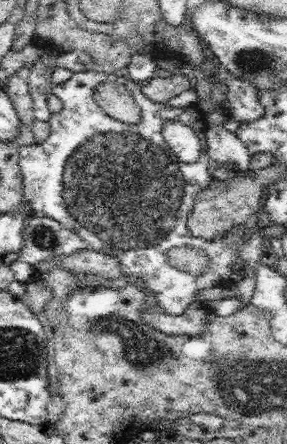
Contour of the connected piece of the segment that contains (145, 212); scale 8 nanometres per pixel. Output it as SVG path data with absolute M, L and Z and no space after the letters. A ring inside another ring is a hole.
M98 69L74 73L64 83L55 84L52 92L62 101L63 108L50 115L48 139L42 144L23 146L19 152L19 168L24 186L23 199L28 203L31 212L59 221L66 229L76 232L88 247L118 258L133 278L142 283L150 295L155 296L157 303L168 315L182 315L188 304L196 299L197 291L201 288L240 283L245 275L245 266L237 246L243 241L244 234L240 236L228 231L218 239L205 240L193 236L187 226L187 219L192 213L198 191L206 189L212 183L206 137L210 122L206 114L196 105L174 107L169 101L152 101L142 93L141 84L128 76L109 75ZM102 81L120 81L131 90L141 111L138 123L118 121L97 104L92 91ZM168 120L180 121L190 126L200 138L201 154L196 163L187 164L180 161L166 144L161 131L163 123ZM178 246L201 249L210 258L208 269L204 269L204 273L200 275L192 275L169 265L166 253Z

